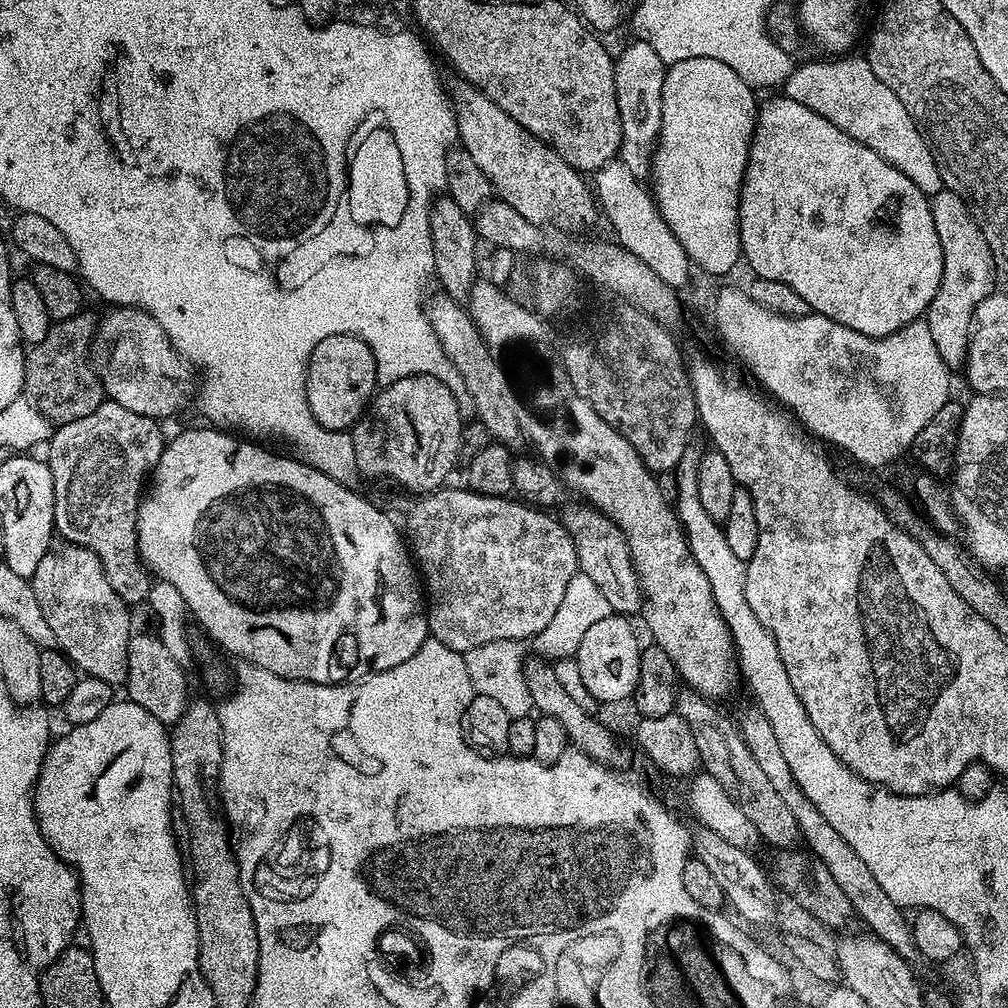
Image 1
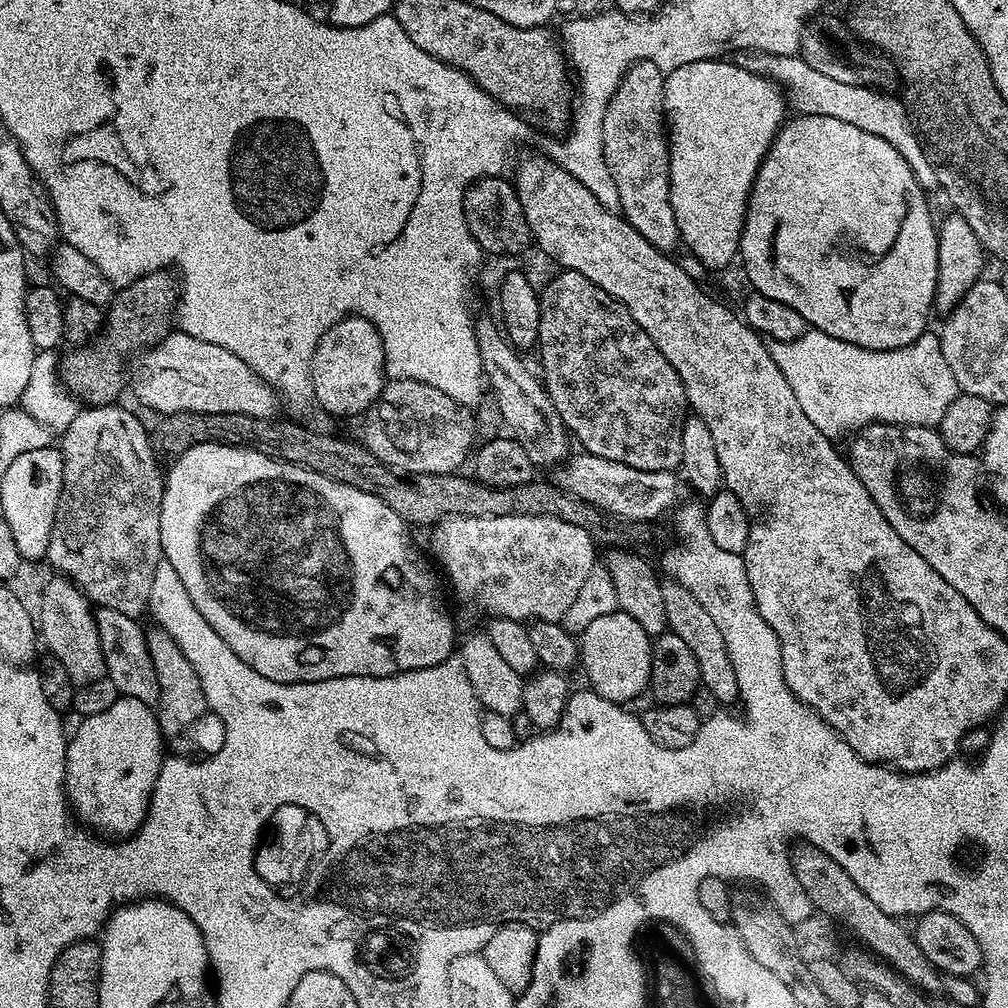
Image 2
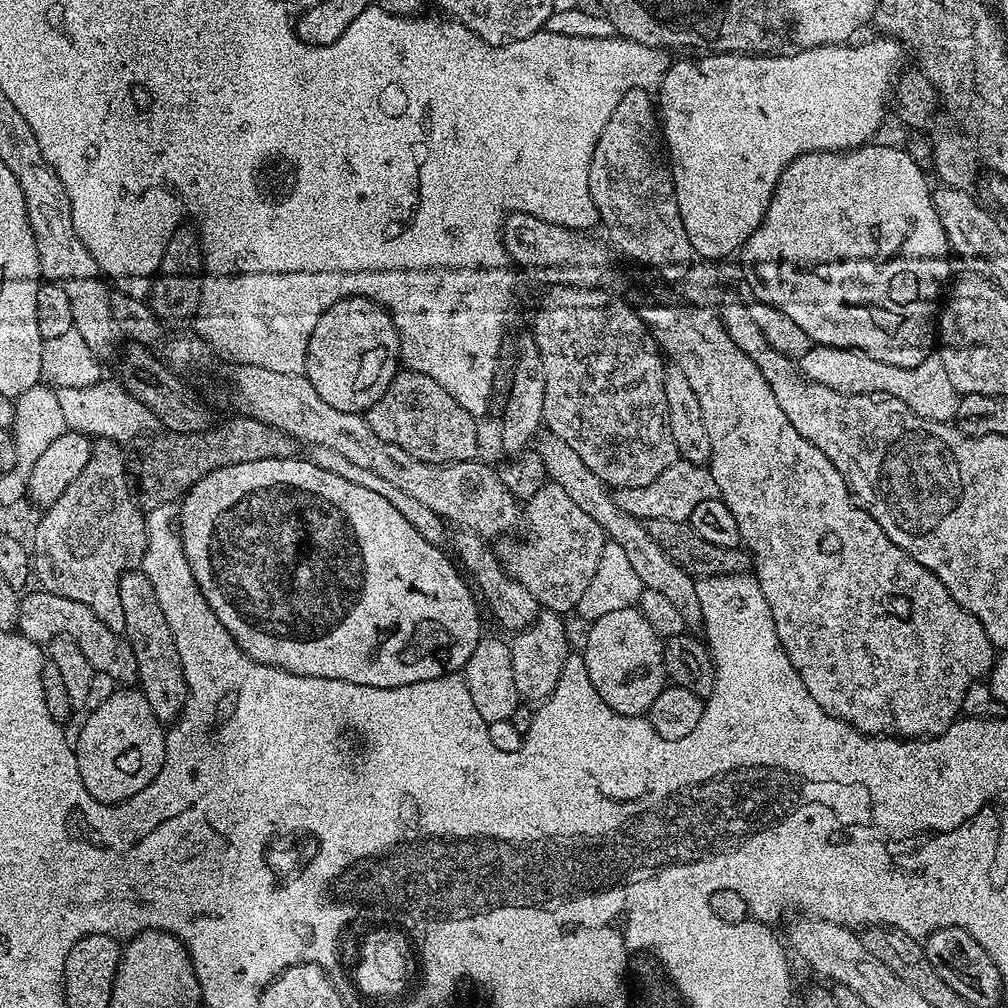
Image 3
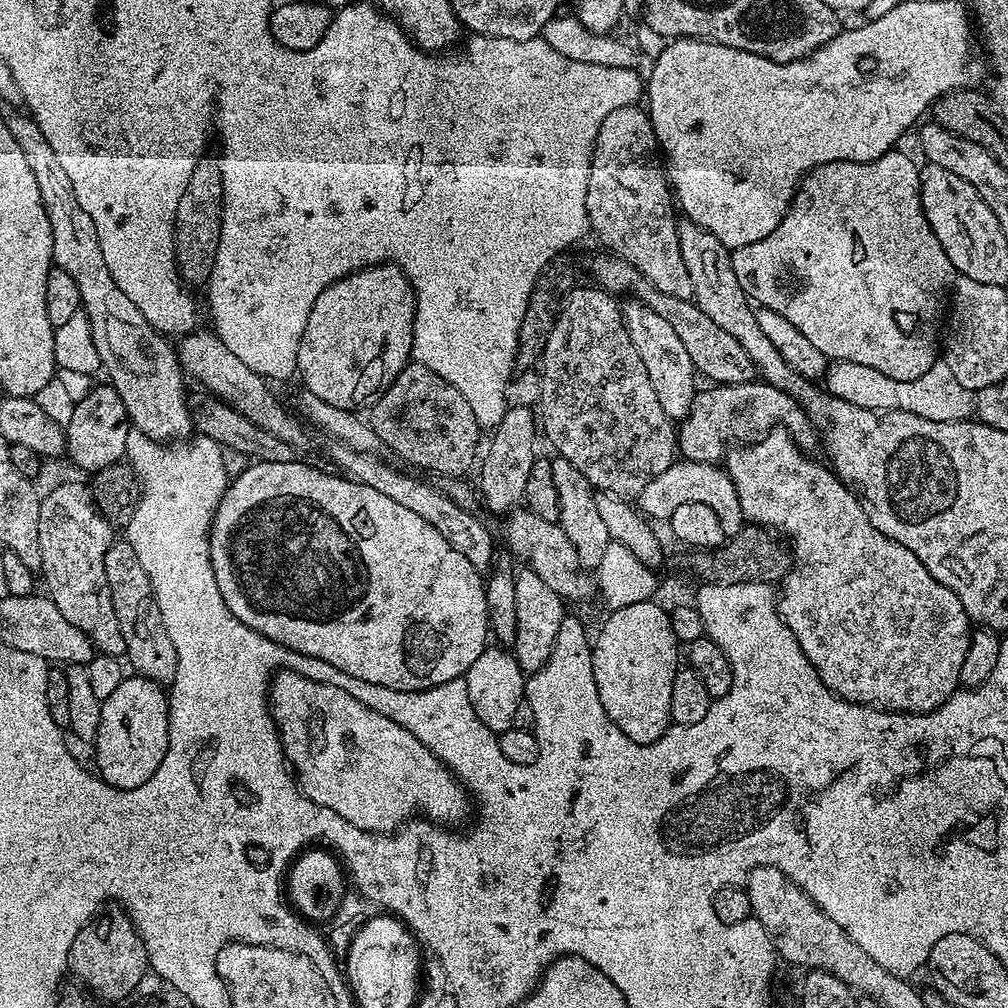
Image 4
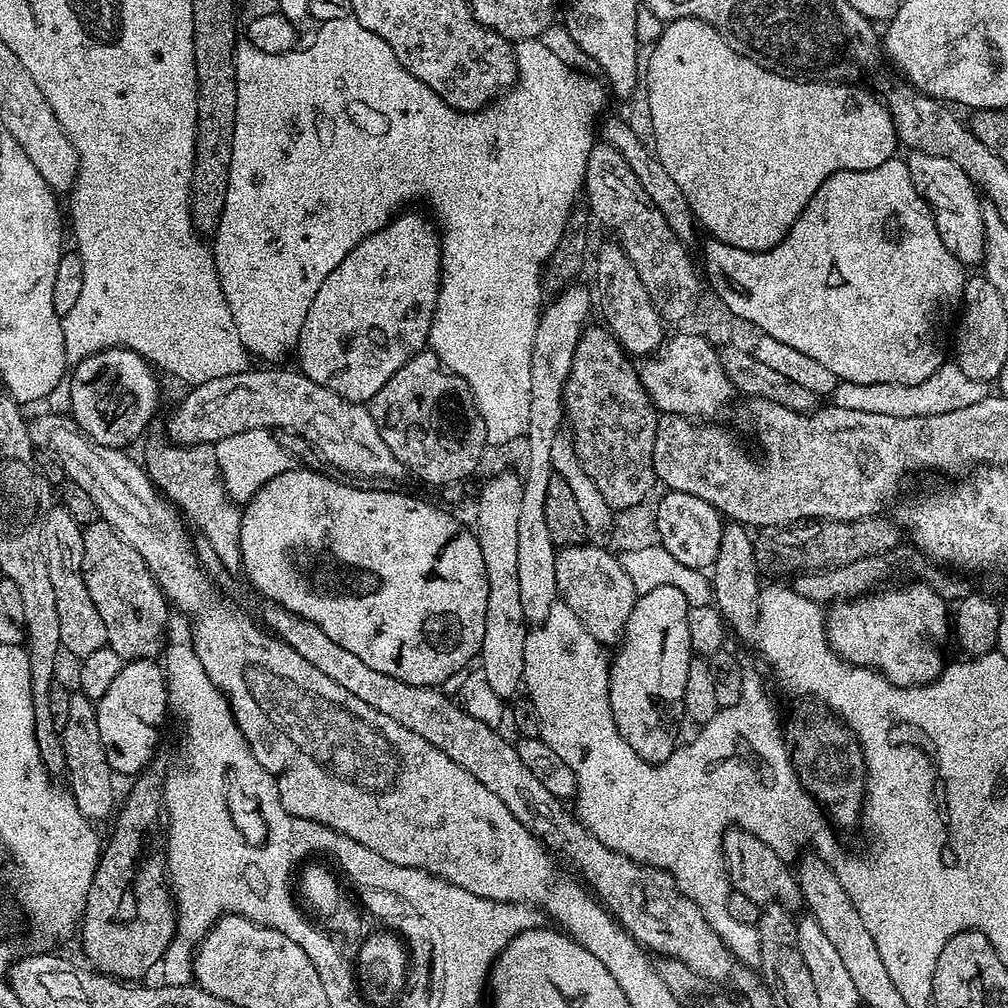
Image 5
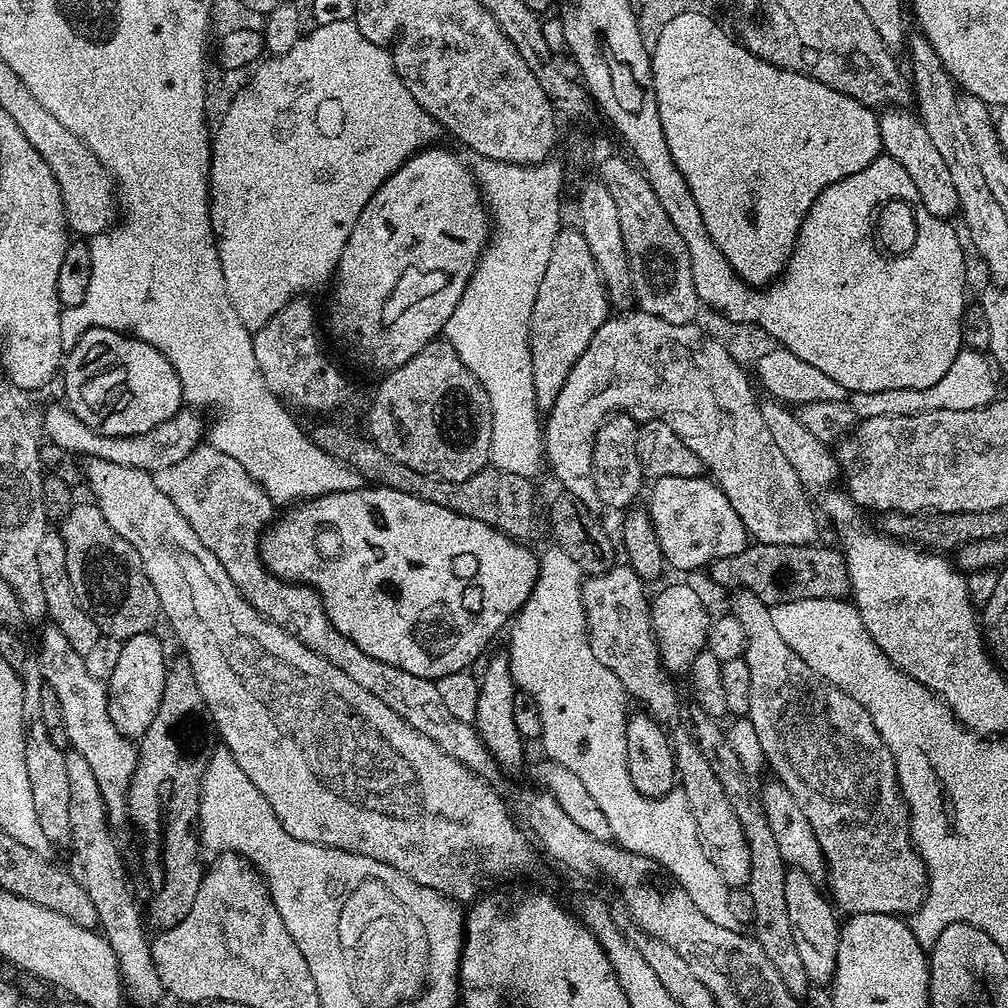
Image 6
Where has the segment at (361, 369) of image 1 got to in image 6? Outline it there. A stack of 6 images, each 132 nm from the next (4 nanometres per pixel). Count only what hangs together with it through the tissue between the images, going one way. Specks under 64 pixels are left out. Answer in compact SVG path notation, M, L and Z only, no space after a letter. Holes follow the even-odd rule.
M429 146L417 152L399 170L390 174L390 178L382 182L382 186L378 186L370 202L366 202L362 214L358 214L358 222L354 222L354 230L350 230L350 238L346 238L346 250L342 250L342 258L334 273L336 289L332 292L332 332L366 367L373 368L374 371L380 372L379 374L398 370L398 366L410 362L410 358L414 358L414 354L418 354L422 346L426 346L443 333L450 314L454 314L454 306L458 306L458 298L462 298L474 274L480 255L488 247L490 217L484 197L480 195L480 185L476 182L473 169L469 165L467 168L450 149L436 147Z

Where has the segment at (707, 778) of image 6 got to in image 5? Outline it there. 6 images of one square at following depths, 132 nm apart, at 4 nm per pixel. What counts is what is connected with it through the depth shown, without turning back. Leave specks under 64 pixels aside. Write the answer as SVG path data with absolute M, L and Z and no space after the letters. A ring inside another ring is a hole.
M735 826L724 833L724 869L728 872L731 891L746 894L746 898L754 898L756 904L763 906L775 902L789 910L801 907L800 884L793 869L788 869L784 864L787 864L785 857L766 846L766 842L754 834Z

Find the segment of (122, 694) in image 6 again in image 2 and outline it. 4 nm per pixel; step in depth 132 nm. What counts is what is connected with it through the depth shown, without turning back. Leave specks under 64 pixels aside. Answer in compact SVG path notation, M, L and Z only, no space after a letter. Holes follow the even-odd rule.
M121 696L110 710L83 717L79 723L66 750L64 791L71 811L79 823L105 837L127 838L140 828L148 813L154 782L166 755L155 711L138 698Z

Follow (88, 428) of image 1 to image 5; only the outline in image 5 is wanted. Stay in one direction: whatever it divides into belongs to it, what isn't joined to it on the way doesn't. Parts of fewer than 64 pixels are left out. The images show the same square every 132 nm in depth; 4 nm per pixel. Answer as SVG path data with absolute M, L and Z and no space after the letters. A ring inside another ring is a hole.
M53 506L48 509L48 517L44 520L44 551L48 557L48 569L50 570L50 583L54 586L54 603L58 605L58 634L60 635L60 647L65 653L76 656L75 658L83 658L94 654L94 650L102 650L106 647L108 639L106 638L106 625L102 622L101 615L98 614L97 607L94 606L94 601L90 599L90 594L86 590L86 582L84 581L84 571L80 569L82 566L82 558L84 551L82 550L82 528L77 524L74 518L70 518L70 514L63 506Z

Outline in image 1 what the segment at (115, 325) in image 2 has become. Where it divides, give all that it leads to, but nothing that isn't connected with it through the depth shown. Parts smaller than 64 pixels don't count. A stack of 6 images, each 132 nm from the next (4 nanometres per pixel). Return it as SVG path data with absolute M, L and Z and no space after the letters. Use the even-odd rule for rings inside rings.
M81 314L65 320L55 321L42 338L42 342L31 345L24 357L24 392L34 407L52 426L78 422L78 418L86 418L86 414L94 414L98 406L105 403L104 384L96 375L95 367L90 363L92 339L96 337L97 317Z

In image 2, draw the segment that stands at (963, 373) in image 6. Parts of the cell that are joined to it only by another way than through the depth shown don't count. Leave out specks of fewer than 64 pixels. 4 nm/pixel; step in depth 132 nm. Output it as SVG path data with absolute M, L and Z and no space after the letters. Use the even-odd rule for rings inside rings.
M815 330L790 342L777 340L771 350L806 418L829 438L847 437L868 424L936 428L942 422L942 414L946 414L946 406L958 394L954 374L946 358L942 358L940 337L932 330L925 330L914 342L889 352L854 346Z

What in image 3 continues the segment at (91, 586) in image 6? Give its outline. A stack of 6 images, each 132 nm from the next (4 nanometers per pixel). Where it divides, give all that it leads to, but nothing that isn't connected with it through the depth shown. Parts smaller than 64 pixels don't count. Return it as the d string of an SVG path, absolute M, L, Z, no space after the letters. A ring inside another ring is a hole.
M133 570L122 574L118 582L118 599L122 601L124 611L122 635L134 650L134 658L138 658L138 687L160 721L174 722L184 710L188 687L174 634L166 622L166 614L162 614L162 606L158 606L158 594L154 594L154 586L142 570Z

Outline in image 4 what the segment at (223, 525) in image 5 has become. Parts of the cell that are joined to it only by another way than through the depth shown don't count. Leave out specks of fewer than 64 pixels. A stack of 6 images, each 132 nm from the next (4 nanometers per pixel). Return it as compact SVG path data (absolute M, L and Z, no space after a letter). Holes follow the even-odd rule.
M48 154L48 180L38 182L38 191L42 193L42 202L46 206L46 218L50 218L50 230L54 234L54 250L52 251L53 265L62 270L66 270L66 274L70 274L70 278L74 278L74 282L78 286L80 306L84 315L88 318L92 344L98 352L100 367L103 374L108 375L105 376L107 383L111 384L114 390L118 390L118 398L122 398L122 406L126 406L126 414L128 415L131 427L142 430L142 434L146 434L151 440L159 440L161 442L180 442L185 438L191 437L194 432L192 426L192 409L186 392L184 396L184 380L186 381L186 373L184 369L180 367L180 360L176 357L176 348L173 347L173 345L168 345L171 343L169 343L161 333L157 332L154 326L150 326L150 322L146 322L142 310L138 310L138 306L134 306L134 302L130 302L130 298L126 298L126 294L122 294L118 282L114 282L114 274L110 274L110 266L106 266L106 258L102 258L102 250L98 246L98 234L94 230L94 226L90 222L88 215L78 206L78 198L74 198L74 186L70 186L70 178L66 175L66 169L58 163L58 157L54 154Z

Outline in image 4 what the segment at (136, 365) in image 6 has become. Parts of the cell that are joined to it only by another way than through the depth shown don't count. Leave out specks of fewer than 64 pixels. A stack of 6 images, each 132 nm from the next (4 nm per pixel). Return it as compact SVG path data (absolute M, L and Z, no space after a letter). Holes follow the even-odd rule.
M107 382L97 383L84 397L76 401L74 415L66 426L66 456L89 474L101 472L106 466L119 464L126 456L126 434L130 421L126 414L126 406L122 406L122 398L118 398L118 390L114 390Z

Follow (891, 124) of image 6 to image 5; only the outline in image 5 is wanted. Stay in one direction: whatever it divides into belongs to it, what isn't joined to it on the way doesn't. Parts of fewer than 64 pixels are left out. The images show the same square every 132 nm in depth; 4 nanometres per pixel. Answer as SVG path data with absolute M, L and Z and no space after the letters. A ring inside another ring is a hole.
M909 151L906 163L914 186L932 208L932 217L938 226L938 235L946 250L965 266L983 265L986 250L986 230L982 222L982 196L972 180L954 162L938 158L934 154Z

